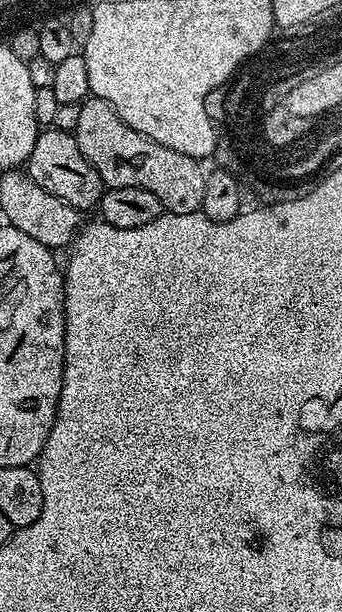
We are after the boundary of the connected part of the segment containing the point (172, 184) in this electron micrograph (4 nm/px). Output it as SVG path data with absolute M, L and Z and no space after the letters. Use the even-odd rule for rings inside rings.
M93 97L83 99L72 134L80 145L80 153L84 153L92 169L100 173L107 188L148 189L148 193L160 197L163 208L171 215L192 213L201 208L207 168L202 168L205 166L197 159L176 153L176 149L168 149L144 133L136 133L136 129L126 124L116 109L108 105L108 101Z

